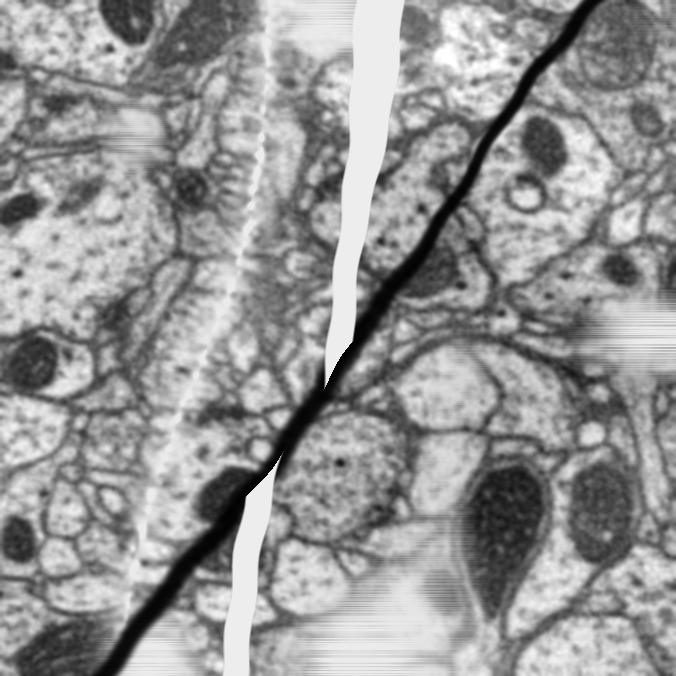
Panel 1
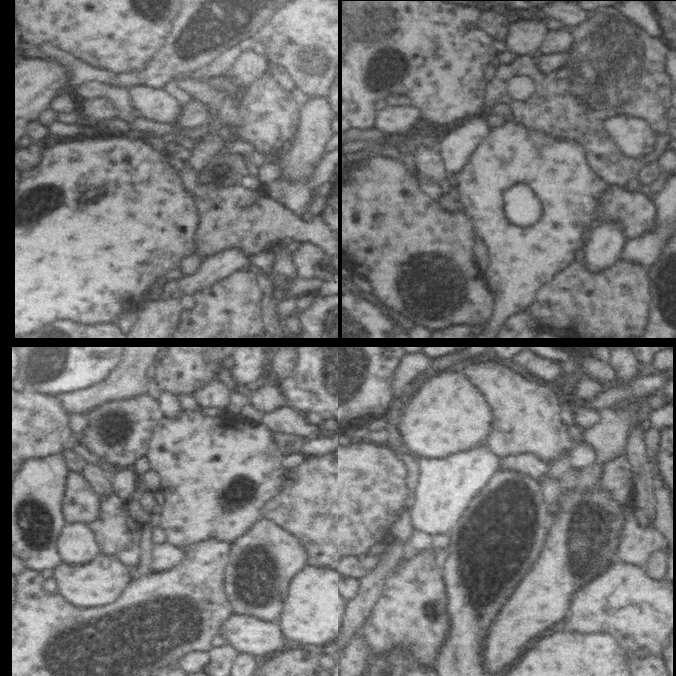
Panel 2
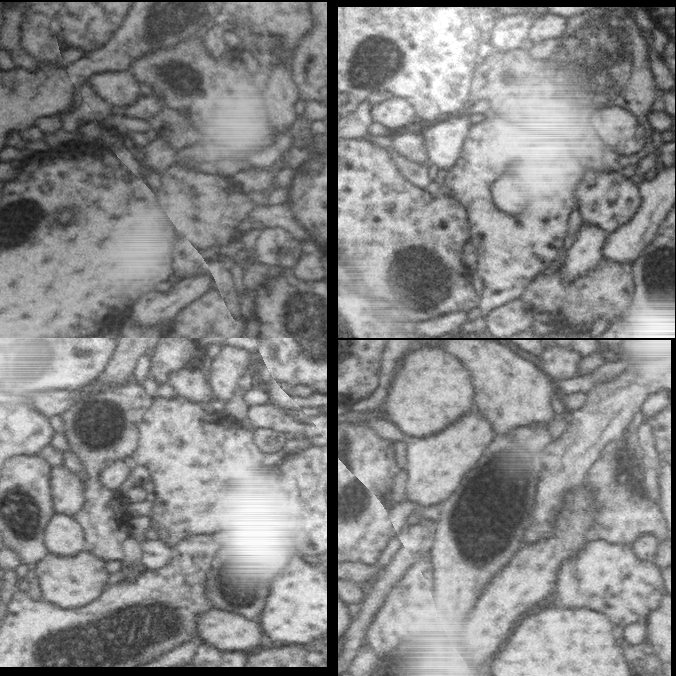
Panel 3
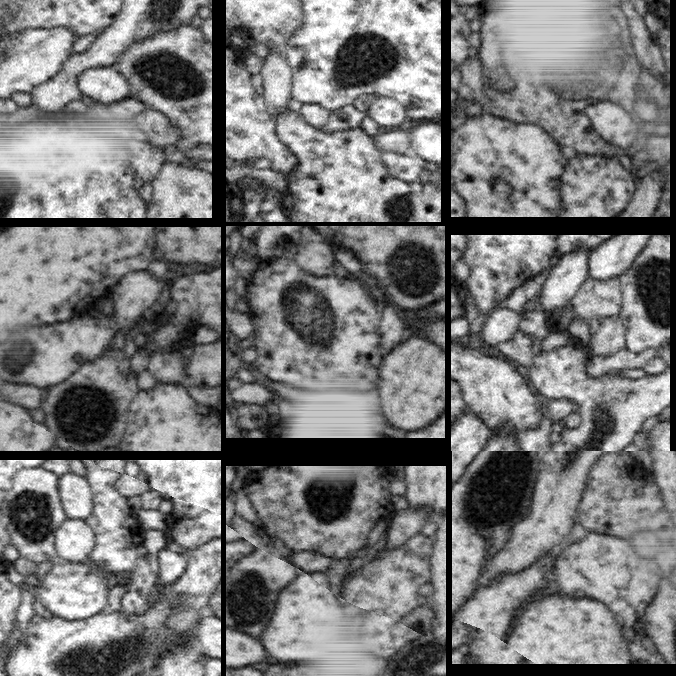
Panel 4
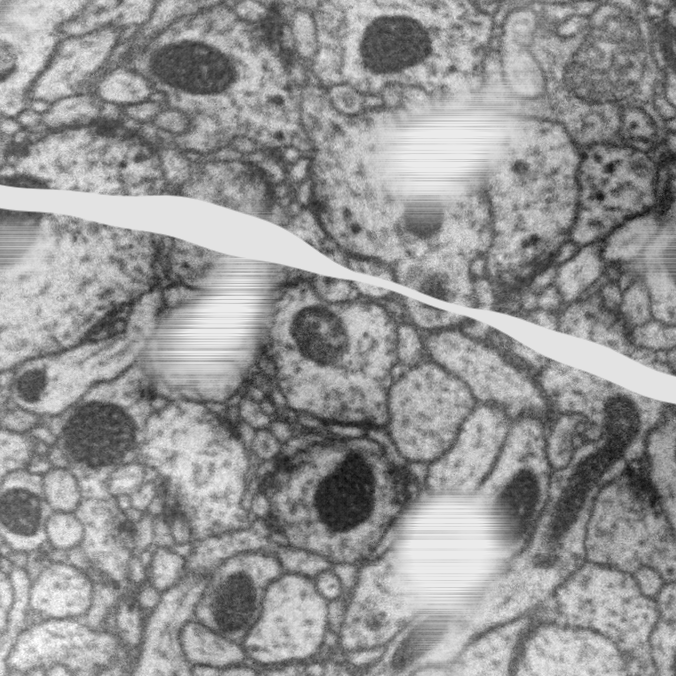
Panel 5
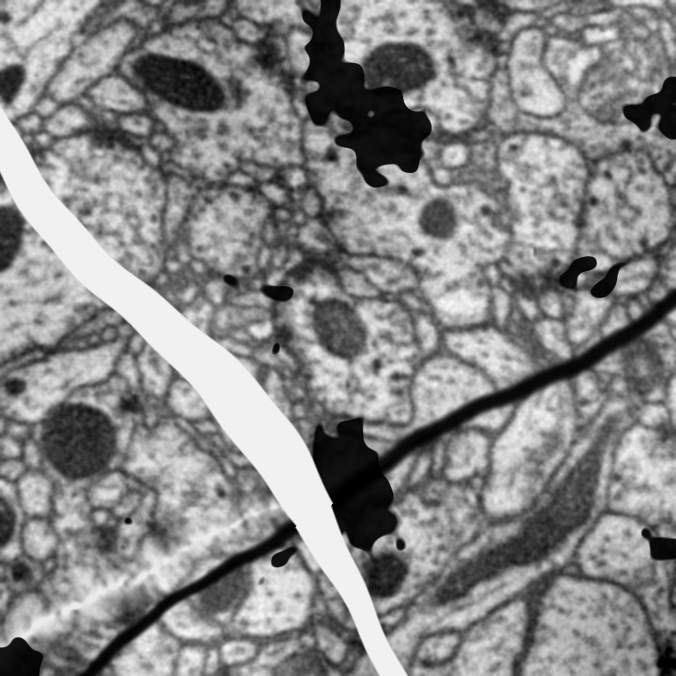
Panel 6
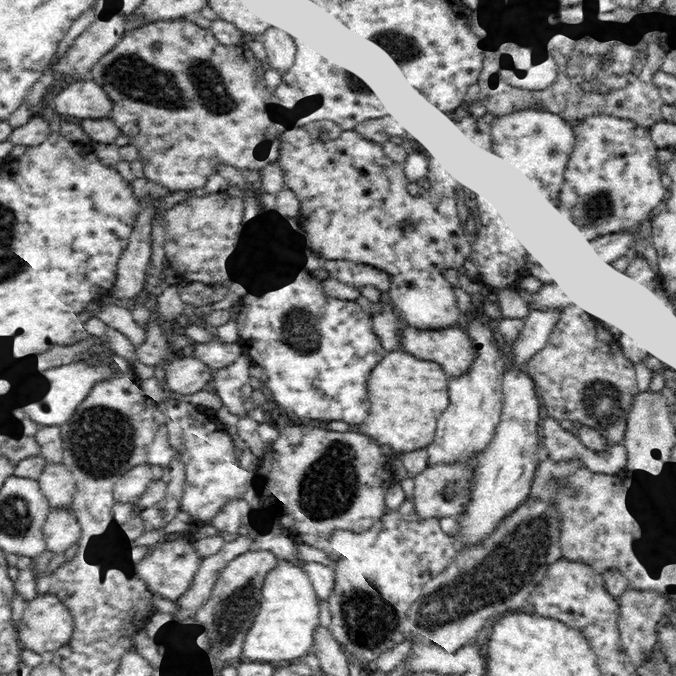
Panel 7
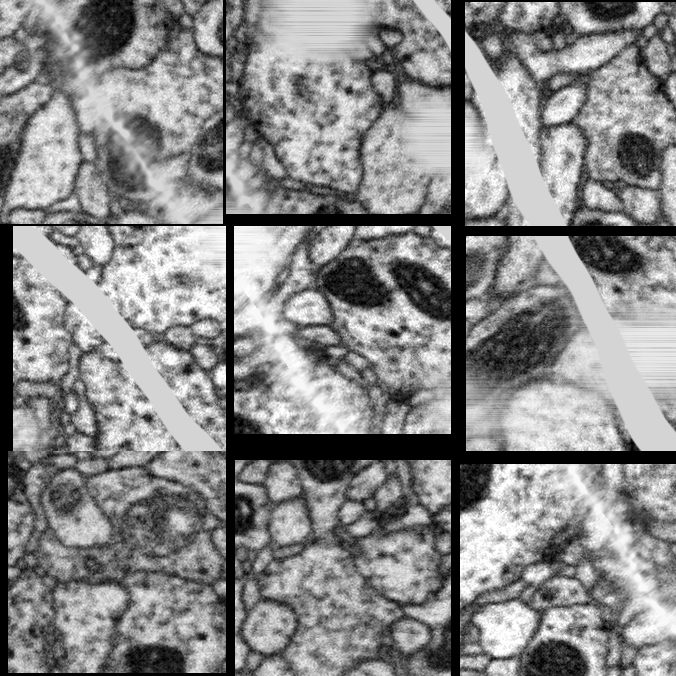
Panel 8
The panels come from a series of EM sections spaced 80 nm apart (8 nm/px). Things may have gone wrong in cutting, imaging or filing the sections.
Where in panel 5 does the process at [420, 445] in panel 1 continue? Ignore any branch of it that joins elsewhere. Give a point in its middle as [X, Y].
[474, 454]

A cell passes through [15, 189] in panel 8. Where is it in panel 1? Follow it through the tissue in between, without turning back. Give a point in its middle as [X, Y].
[309, 579]

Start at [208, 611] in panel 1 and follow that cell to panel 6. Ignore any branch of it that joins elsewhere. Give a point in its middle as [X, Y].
[179, 616]

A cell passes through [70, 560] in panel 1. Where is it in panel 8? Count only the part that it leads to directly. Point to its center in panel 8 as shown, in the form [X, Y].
[289, 525]

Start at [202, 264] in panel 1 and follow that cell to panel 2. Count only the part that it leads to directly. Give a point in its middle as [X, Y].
[215, 269]

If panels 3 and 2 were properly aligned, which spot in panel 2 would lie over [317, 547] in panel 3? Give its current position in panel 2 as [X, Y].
[331, 550]

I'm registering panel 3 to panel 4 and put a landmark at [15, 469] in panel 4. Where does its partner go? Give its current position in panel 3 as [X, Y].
[4, 459]

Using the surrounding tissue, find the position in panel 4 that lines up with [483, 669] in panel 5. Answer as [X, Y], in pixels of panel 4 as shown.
[499, 651]

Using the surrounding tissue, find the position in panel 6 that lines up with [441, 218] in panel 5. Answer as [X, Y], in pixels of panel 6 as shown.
[455, 219]

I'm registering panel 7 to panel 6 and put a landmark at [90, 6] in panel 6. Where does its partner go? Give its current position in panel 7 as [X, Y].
[66, 12]

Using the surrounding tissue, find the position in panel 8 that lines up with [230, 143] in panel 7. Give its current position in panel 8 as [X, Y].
[23, 361]

